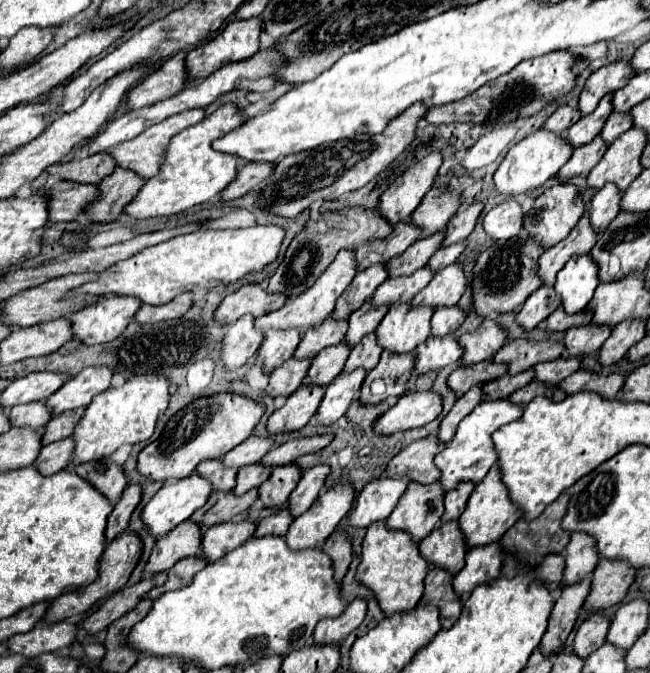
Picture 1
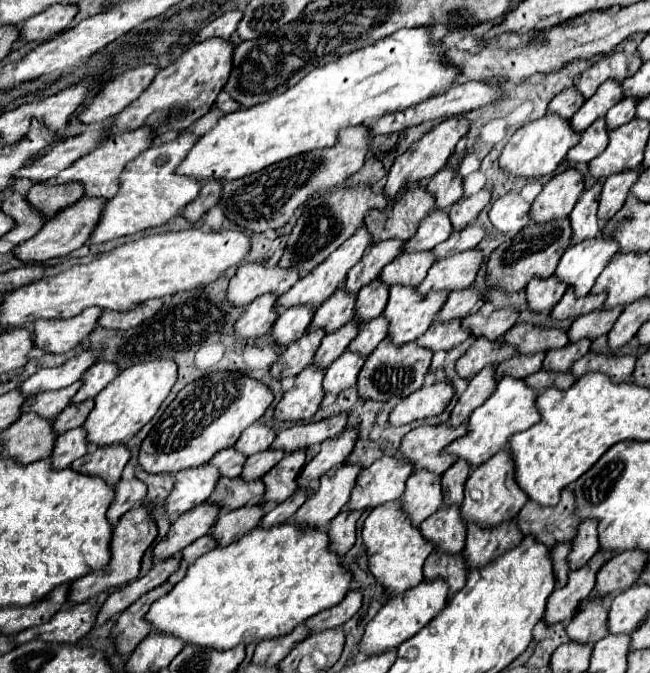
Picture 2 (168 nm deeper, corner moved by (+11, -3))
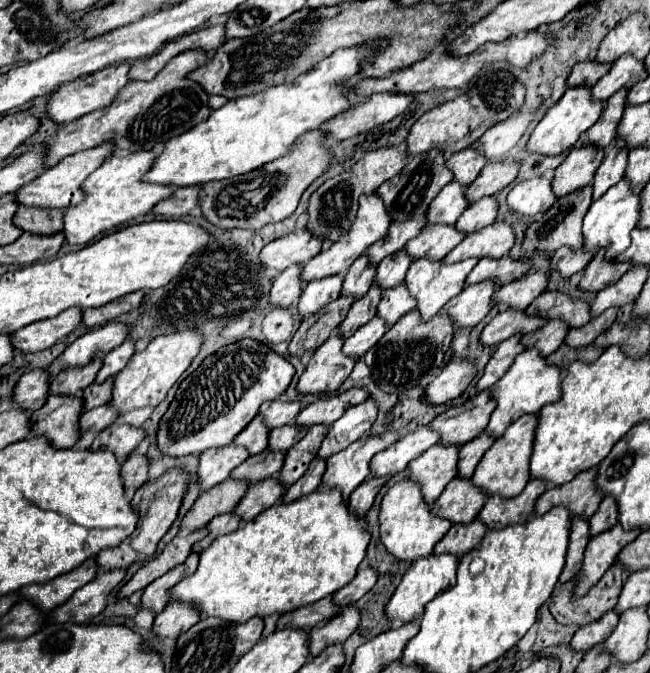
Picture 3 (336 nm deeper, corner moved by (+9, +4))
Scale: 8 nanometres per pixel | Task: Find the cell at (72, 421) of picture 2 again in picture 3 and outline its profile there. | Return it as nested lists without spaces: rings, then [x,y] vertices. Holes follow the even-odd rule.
[[[109,378],[103,384],[91,384],[83,390],[83,410],[91,410],[97,406],[103,406],[111,400],[111,388],[113,388],[113,378]]]

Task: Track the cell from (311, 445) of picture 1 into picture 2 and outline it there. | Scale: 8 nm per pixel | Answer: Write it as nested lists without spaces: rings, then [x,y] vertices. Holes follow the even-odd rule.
[[[339,413],[335,417],[329,417],[317,423],[303,423],[303,421],[295,423],[289,429],[283,429],[277,433],[277,439],[273,441],[271,449],[285,449],[287,453],[291,453],[297,449],[319,445],[325,439],[339,435],[347,425],[347,417],[349,415]]]

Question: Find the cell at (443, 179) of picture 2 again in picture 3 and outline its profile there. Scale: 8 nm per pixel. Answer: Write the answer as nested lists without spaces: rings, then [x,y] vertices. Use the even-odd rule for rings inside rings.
[[[471,148],[455,152],[447,162],[447,168],[453,172],[455,182],[465,184],[465,188],[479,176],[481,168],[487,164],[487,158]]]

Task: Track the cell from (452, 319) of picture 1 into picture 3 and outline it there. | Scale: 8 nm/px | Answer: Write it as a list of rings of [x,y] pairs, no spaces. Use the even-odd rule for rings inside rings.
[[[503,256],[499,260],[481,258],[477,262],[477,266],[471,270],[471,274],[467,276],[465,286],[473,286],[473,284],[479,284],[485,280],[493,280],[497,286],[503,286],[503,284],[509,284],[509,282],[521,278],[527,270],[529,270],[529,264],[511,260],[507,256]]]

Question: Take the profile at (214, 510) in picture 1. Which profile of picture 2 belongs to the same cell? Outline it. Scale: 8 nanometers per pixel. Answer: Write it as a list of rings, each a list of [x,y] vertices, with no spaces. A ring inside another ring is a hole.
[[[221,477],[213,495],[209,497],[209,501],[221,503],[223,509],[237,509],[237,507],[247,505],[249,501],[261,503],[263,491],[265,491],[265,485],[263,485],[261,479],[243,481],[241,477],[235,477],[235,479]]]

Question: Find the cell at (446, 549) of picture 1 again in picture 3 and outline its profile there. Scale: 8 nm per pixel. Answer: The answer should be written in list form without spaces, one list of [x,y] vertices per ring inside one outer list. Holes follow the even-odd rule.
[[[453,478],[437,502],[431,506],[433,514],[451,522],[471,522],[485,504],[485,494],[471,484],[471,480]]]

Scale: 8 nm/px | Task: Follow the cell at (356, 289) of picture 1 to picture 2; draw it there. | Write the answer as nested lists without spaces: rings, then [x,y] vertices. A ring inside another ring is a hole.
[[[387,239],[381,243],[375,243],[369,247],[369,251],[361,257],[359,263],[349,271],[345,287],[347,291],[359,291],[363,285],[371,283],[371,279],[377,279],[381,269],[393,261],[405,247],[405,241],[401,239]]]

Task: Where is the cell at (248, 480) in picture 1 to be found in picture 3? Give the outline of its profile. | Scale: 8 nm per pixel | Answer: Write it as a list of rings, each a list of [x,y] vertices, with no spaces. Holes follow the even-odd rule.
[[[287,424],[281,428],[273,428],[269,432],[269,452],[287,452],[293,444],[297,444],[305,436],[307,428],[299,428],[295,424]]]

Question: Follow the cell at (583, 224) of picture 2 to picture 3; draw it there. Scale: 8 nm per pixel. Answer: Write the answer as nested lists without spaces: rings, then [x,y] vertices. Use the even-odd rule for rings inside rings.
[[[617,142],[615,146],[609,146],[607,154],[605,154],[605,160],[597,168],[593,184],[591,184],[593,186],[593,200],[599,200],[613,184],[617,184],[623,178],[625,166],[627,166],[625,144]]]

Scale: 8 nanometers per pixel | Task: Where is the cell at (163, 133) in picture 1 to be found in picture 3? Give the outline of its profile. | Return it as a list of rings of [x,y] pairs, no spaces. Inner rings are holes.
[[[107,140],[91,150],[65,156],[47,172],[43,172],[43,176],[37,176],[33,182],[25,184],[17,192],[17,202],[25,206],[41,206],[41,208],[69,208],[69,206],[79,204],[79,200],[83,200],[83,180],[87,180],[87,176],[95,168],[99,168],[99,164],[103,164],[103,160],[109,158],[113,152],[115,152],[115,140]]]

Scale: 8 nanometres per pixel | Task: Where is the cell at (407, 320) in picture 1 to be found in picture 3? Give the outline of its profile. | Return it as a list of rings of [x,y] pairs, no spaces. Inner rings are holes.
[[[467,258],[467,260],[455,262],[455,264],[443,264],[443,262],[431,262],[431,260],[415,260],[409,266],[407,278],[405,278],[405,286],[411,292],[411,296],[417,300],[417,310],[419,310],[423,322],[427,322],[429,318],[437,316],[441,312],[441,308],[453,296],[457,296],[463,290],[465,278],[473,270],[475,264],[477,264],[477,258]]]

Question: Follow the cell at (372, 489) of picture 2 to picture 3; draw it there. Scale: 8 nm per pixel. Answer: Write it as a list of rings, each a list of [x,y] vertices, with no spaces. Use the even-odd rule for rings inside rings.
[[[421,426],[415,432],[407,434],[405,438],[397,440],[393,446],[381,450],[373,460],[371,460],[371,476],[397,476],[401,474],[407,464],[421,456],[423,450],[429,450],[439,442],[439,434],[431,432],[429,426]]]

